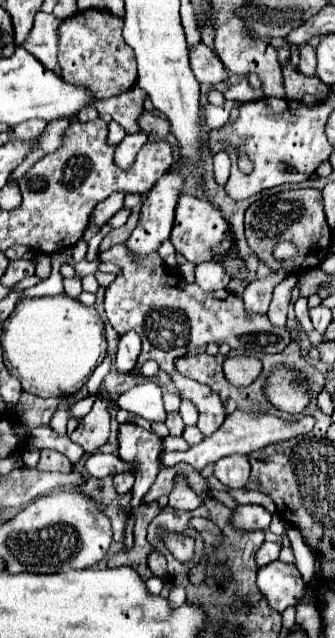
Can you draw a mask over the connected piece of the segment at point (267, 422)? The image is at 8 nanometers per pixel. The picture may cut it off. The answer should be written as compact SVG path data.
M236 410L224 420L224 424L212 436L204 438L200 444L188 448L186 452L166 452L160 458L160 462L164 466L168 466L168 468L170 466L176 466L178 462L188 462L196 470L202 470L206 464L216 462L216 460L220 460L224 456L230 456L230 454L250 454L250 452L260 450L260 448L264 448L268 444L284 442L288 438L296 438L300 434L308 434L314 428L314 424L316 424L314 416L304 416L302 420L286 422L286 420L282 420L282 418L278 418L268 412L244 412L242 410Z

